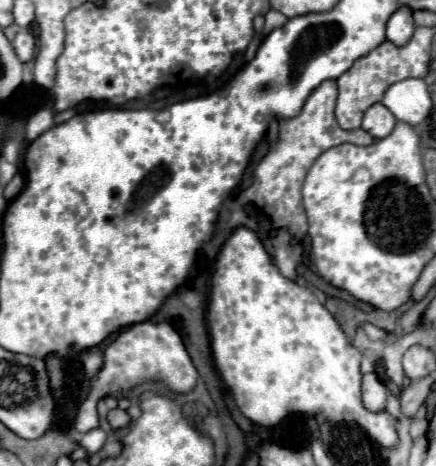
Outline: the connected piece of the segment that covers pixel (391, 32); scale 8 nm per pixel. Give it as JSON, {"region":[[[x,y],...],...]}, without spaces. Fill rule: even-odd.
{"region":[[[400,8],[398,12],[394,12],[394,16],[388,20],[386,26],[386,38],[396,44],[396,46],[404,46],[408,44],[408,40],[412,38],[414,32],[414,20],[412,20],[412,10],[408,8]]]}

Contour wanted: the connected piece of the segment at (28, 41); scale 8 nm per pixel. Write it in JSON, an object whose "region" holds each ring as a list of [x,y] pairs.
{"region":[[[18,32],[14,42],[12,42],[14,50],[16,50],[16,56],[22,60],[22,62],[28,62],[34,58],[34,50],[36,50],[36,40],[30,32]]]}

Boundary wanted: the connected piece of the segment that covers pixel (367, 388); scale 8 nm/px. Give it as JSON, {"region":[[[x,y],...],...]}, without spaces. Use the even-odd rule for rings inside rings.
{"region":[[[376,374],[362,376],[362,402],[372,412],[386,408],[386,388]]]}

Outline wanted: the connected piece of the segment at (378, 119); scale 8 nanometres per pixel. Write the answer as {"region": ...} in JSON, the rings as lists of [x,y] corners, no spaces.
{"region":[[[378,102],[366,110],[364,120],[362,120],[362,128],[366,132],[370,132],[374,138],[384,138],[392,132],[396,122],[398,122],[396,116],[392,116],[392,112],[384,104]]]}

